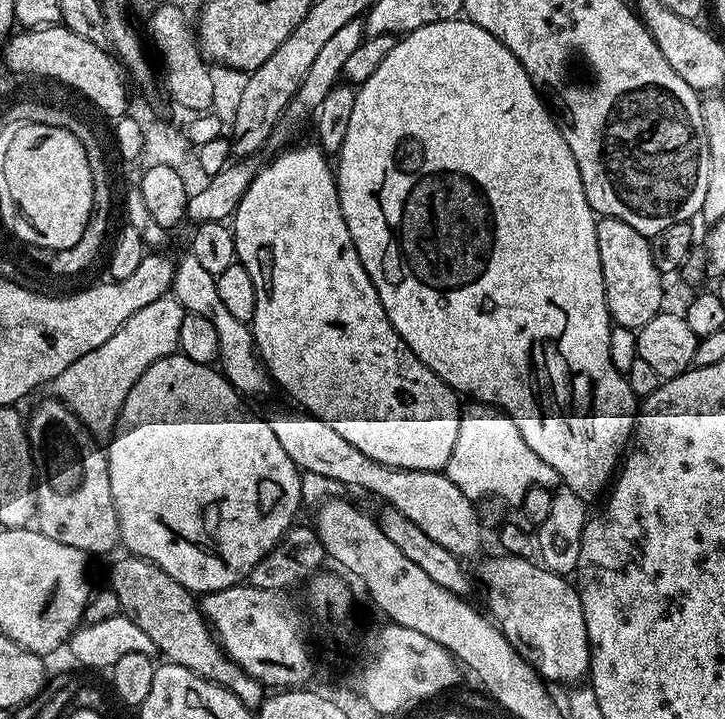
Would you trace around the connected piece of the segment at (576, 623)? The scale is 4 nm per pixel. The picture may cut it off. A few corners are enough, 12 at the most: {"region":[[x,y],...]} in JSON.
{"region":[[507,554],[480,564],[487,611],[545,681],[590,672],[565,577]]}

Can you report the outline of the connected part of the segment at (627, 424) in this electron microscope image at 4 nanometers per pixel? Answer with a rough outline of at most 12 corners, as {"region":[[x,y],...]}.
{"region":[[467,18],[334,164],[394,330],[585,502],[638,398],[598,216]]}

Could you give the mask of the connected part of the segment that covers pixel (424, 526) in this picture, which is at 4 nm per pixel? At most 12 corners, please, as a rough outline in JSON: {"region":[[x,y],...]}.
{"region":[[317,416],[271,417],[301,472],[373,492],[459,558],[477,505],[443,471],[391,468]]}

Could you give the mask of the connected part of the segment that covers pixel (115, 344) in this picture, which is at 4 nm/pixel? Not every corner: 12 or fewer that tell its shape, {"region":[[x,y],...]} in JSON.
{"region":[[169,294],[52,381],[92,439],[111,441],[130,390],[179,349]]}

